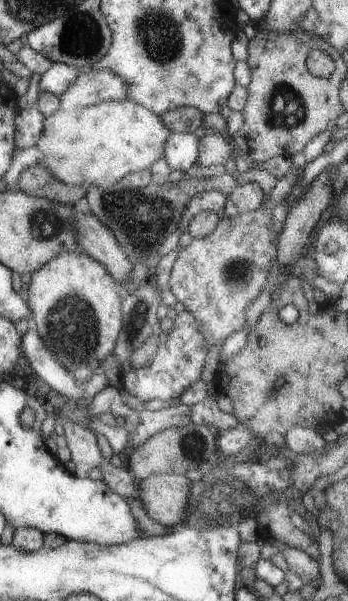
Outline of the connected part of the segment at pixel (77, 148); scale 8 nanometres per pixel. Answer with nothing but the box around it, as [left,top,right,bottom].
[37,98,203,190]

